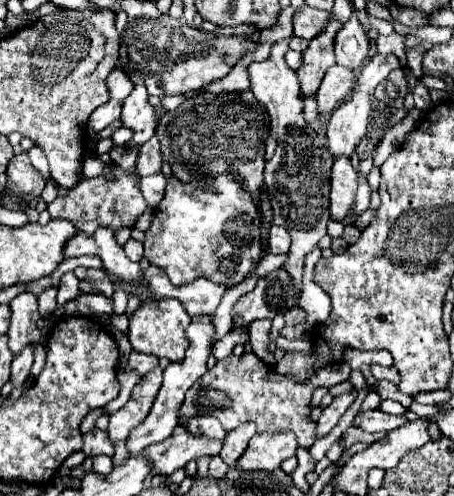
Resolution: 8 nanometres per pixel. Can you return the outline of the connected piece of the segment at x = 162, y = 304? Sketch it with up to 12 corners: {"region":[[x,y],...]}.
{"region":[[175,298],[129,316],[133,350],[181,362],[189,314]]}

